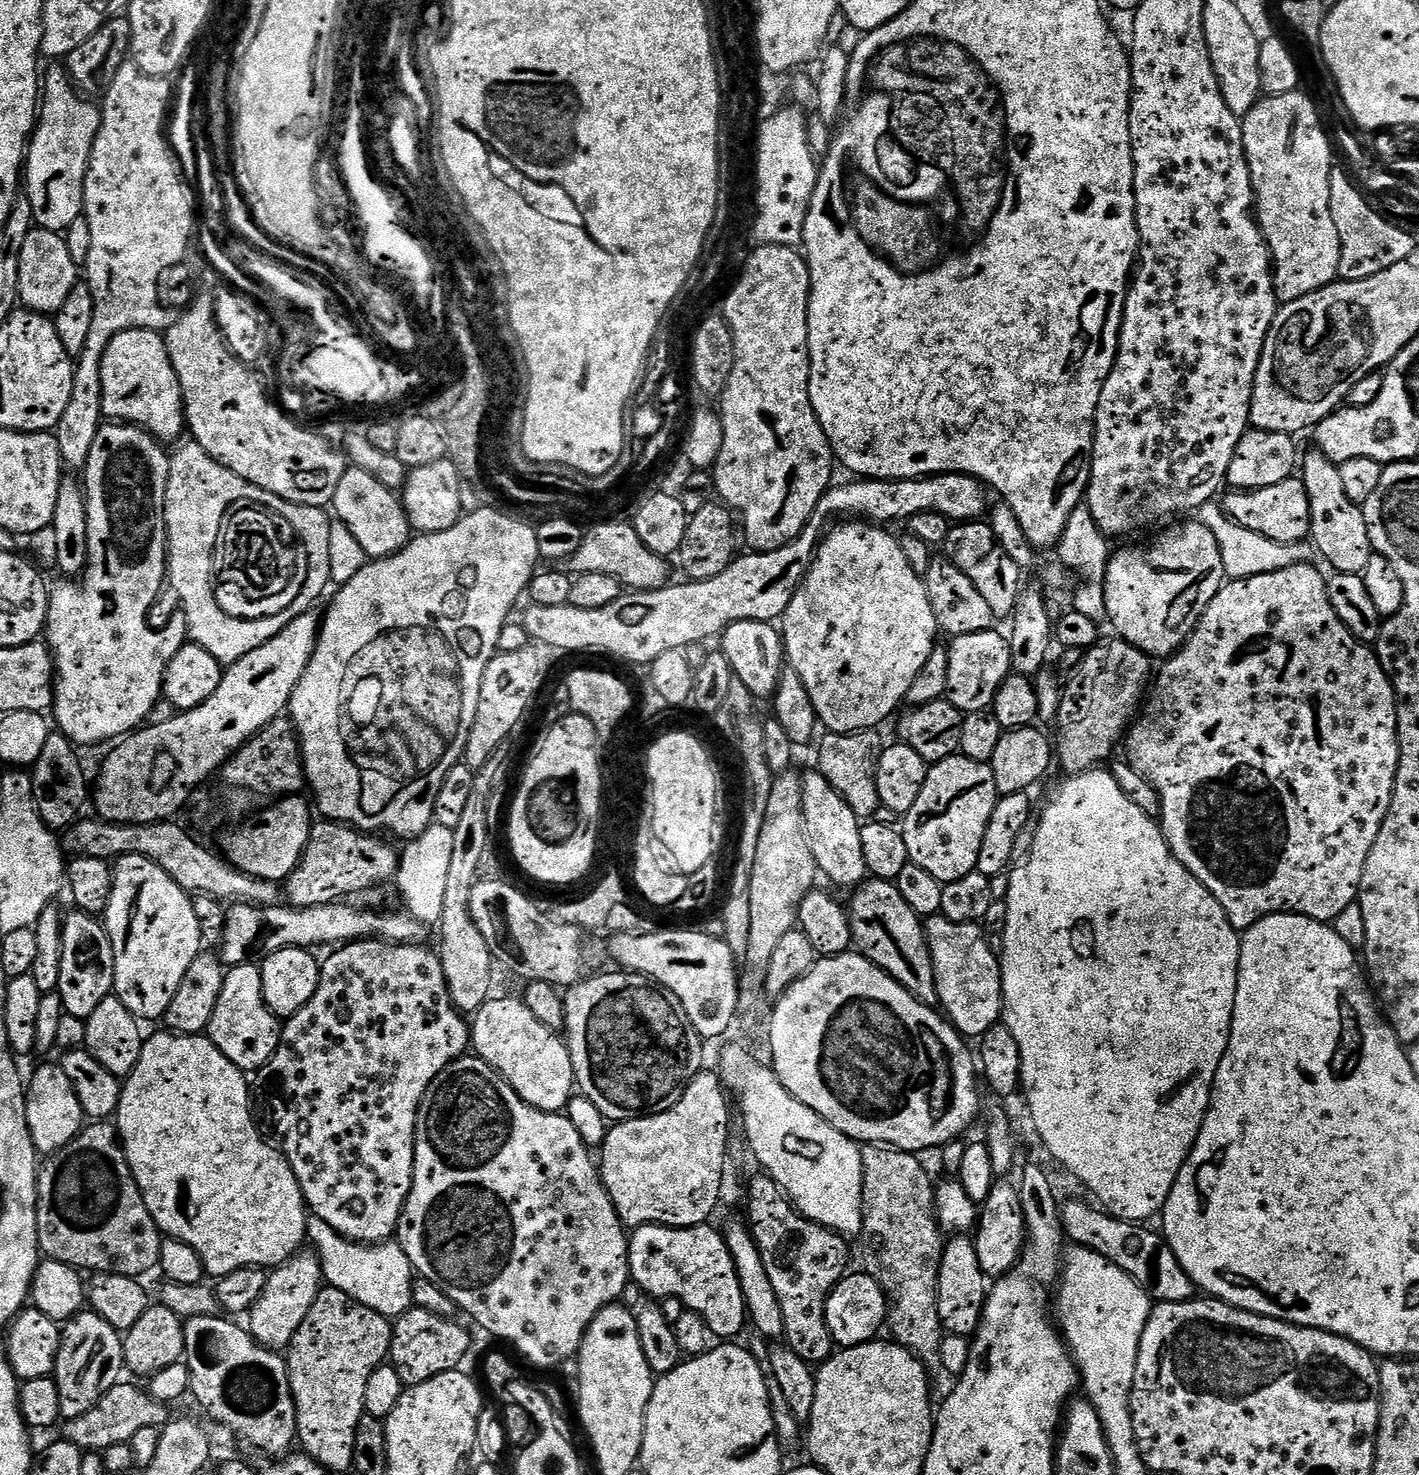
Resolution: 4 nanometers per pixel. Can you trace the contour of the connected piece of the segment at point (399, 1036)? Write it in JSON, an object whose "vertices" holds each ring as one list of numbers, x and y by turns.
{"vertices":[[353,940,351,944,329,951,332,953,326,958,323,957,320,965,320,981,318,990,314,990,314,998,310,998,310,1002,306,1002,302,1010,283,1021,280,1044,276,1047,275,1054,254,1076,255,1107,264,1111,264,1116,268,1119,268,1128,276,1135,275,1143,290,1162,309,1213,315,1219,326,1222,326,1226,333,1228,340,1236,354,1240,357,1244,382,1244,396,1236,400,1215,414,1182,416,1115,420,1103,430,1082,434,1082,434,1078,438,1078,438,1074,442,1074,442,1070,446,1070,450,1062,465,1055,470,1048,470,1024,450,998,446,974,442,974,439,955,433,949,431,952,424,947,420,944,394,944,386,940]]}

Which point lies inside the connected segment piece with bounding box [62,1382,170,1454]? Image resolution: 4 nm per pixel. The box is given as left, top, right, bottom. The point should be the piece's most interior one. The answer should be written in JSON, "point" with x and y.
{"point":[123,1410]}

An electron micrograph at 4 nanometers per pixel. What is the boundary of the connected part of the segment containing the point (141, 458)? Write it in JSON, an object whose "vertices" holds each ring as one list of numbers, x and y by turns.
{"vertices":[[104,422,101,423,98,430,98,438,94,438,94,446,90,446,90,458,82,470,82,476,84,476,82,487,88,502,88,565,84,567,82,582,64,578,59,581,61,584,53,583,51,585,48,593,48,623,46,625,46,643,48,649,52,651,54,665,54,687,50,712,54,717,55,727,77,746,104,744,107,740,116,742,137,731,149,719,147,716,155,710,156,703,161,703,164,694,164,675,166,666,170,666,170,658,174,658,174,654,178,654,178,650,182,650,182,646,189,643,186,614,182,610,176,610,176,613,169,618,165,628,156,629,148,625,148,611,155,606,160,591,166,588,166,577,170,572,170,567,168,568,168,524,164,521,164,491,167,490,168,484,173,483,173,467,170,452,164,448,167,447,161,441,144,429,137,428,135,424]]}

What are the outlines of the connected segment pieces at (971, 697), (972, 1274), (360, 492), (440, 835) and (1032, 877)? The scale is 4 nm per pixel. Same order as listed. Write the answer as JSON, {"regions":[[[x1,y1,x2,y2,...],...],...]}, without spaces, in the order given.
{"regions":[[[996,630,978,634,962,634,951,637,947,645,950,658,950,671,946,678,946,699,960,712,989,711,998,694,998,686,1012,672,1012,651,1007,639,999,636]],[[956,1234,945,1243,944,1253,938,1270,938,1318,941,1329,948,1336,971,1337,980,1323,980,1312,990,1291,982,1266,978,1266,978,1254,972,1245,973,1237,968,1234]],[[350,466,344,471,338,490,334,490,330,508,335,519,345,524,368,558,392,556,405,548,414,535,401,497,364,469]],[[434,822,422,835,411,839,407,844,405,849,401,849,400,864,394,877,394,884,397,884,405,904,403,907,409,915,425,924,431,920,439,921,440,905,436,899,439,899,440,890,446,888,451,851,454,850,453,832]],[[1108,770,1081,772,1064,778,1064,781,1053,790,1052,797,1049,798,1048,805,1045,806,1044,813,1040,816,1040,825,1035,825,1030,858,1025,864,1015,865,1011,869,1007,880,1008,901,1004,904,1004,952,1002,948,999,953,1002,994,1004,995,1002,1023,1010,1030,1010,1034,1014,1034,1014,1039,1018,1041,1018,1050,1022,1054,1020,1083,1022,1085,1022,1096,1024,1092,1025,1098,1028,1099,1028,1112,1032,1115,1032,1124,1036,1127,1036,1132,1040,1135,1041,1142,1048,1147,1049,1154,1070,1175,1077,1176,1097,1196,1095,1199,1117,1220,1151,1221,1148,1219,1155,1212,1156,1215,1163,1213,1164,1203,1170,1198,1170,1190,1174,1186,1182,1166,1188,1161,1188,1155,1192,1153,1192,1147,1200,1133,1204,1116,1208,1112,1208,1103,1212,1097,1212,1087,1214,1086,1214,1078,1218,1074,1218,1066,1228,1049,1232,1019,1234,1018,1234,994,1238,990,1241,933,1237,932,1234,926,1230,926,1230,918,1226,918,1226,910,1222,910,1218,898,1214,898,1214,894,1210,894,1210,890,1206,890,1206,886,1202,886,1202,882,1198,882,1198,878,1194,878,1194,874,1190,874,1190,870,1186,870,1186,866,1182,866,1182,862,1178,862,1178,858,1170,850,1170,846,1160,830,1159,823,1151,820,1146,814,1142,814,1142,810,1138,810,1138,806,1134,806,1134,802,1130,802,1130,798,1126,798,1126,794,1122,794,1122,786,1118,786,1118,782,1112,777,1111,771]]]}

